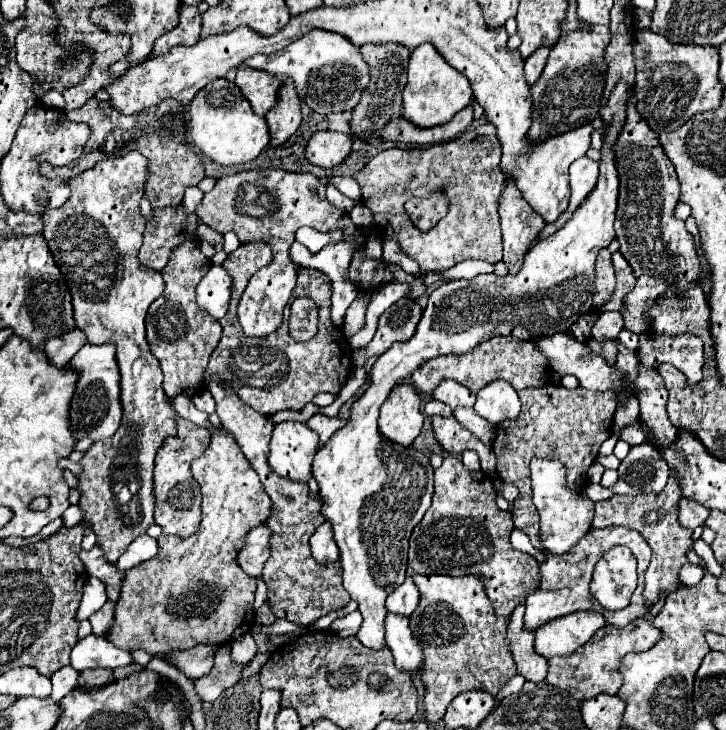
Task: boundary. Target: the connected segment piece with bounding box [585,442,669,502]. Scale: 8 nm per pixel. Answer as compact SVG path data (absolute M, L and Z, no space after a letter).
M643 442L639 446L633 446L631 452L621 460L619 468L619 480L613 488L601 488L601 484L587 484L585 494L593 500L607 500L613 494L649 494L649 492L661 492L667 484L667 462L661 458L659 450Z

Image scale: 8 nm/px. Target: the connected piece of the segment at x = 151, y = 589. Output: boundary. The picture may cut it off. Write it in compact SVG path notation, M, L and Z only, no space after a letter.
M217 428L213 434L213 440L209 448L191 464L193 478L201 486L201 510L203 520L199 524L199 530L189 538L175 538L161 534L157 538L159 542L159 554L157 558L151 558L147 562L141 562L139 566L125 572L125 580L121 586L121 596L115 606L115 624L107 634L107 640L111 640L117 648L123 650L135 650L141 648L149 654L167 654L173 650L187 650L197 644L231 644L237 638L241 638L249 628L253 626L255 612L255 578L247 576L239 564L237 554L239 548L243 548L243 540L247 532L267 520L271 514L271 500L265 494L259 476L239 450L237 442L223 430Z

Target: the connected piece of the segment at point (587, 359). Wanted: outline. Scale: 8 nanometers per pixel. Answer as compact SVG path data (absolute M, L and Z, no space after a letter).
M553 334L553 336L541 336L539 340L533 340L535 348L539 348L539 352L543 352L543 356L547 356L551 368L565 376L565 374L573 374L579 378L579 384L589 388L589 390L613 390L615 394L623 392L623 372L617 368L611 368L603 356L595 354L587 344L571 340L567 334Z

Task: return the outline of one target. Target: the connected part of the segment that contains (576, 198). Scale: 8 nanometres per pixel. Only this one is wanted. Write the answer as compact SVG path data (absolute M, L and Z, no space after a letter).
M587 156L575 160L569 168L569 176L571 176L571 202L567 212L563 212L563 216L559 216L559 220L555 220L555 224L545 224L543 232L539 232L539 236L535 238L535 244L539 240L545 240L547 236L555 234L559 228L563 228L567 224L567 220L573 216L575 208L579 208L579 204L591 194L591 188L595 188L595 180L599 178L599 164Z

